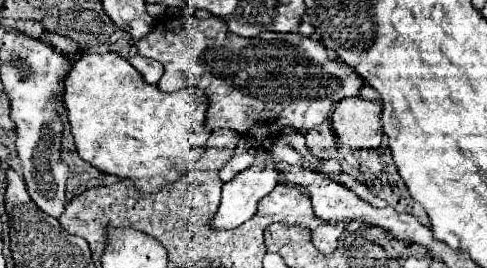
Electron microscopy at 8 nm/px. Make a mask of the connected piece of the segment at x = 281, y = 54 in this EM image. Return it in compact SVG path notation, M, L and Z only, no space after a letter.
M164 17L154 29L138 39L138 53L150 59L156 59L164 65L164 75L158 81L162 91L178 91L184 87L198 87L208 95L208 111L206 111L206 127L214 129L234 129L236 133L244 133L256 139L266 139L282 131L282 127L292 129L312 129L320 125L334 103L344 97L360 95L364 87L364 79L340 59L328 57L324 45L312 37L300 33L274 33L264 31L258 37L240 37L228 31L226 21L220 17L196 19L196 17Z

